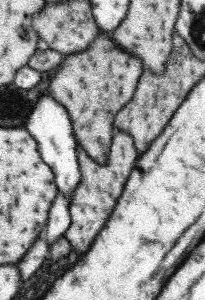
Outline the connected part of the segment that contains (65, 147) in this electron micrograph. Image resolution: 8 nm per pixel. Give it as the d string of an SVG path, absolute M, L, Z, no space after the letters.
M43 95L36 100L32 113L28 115L26 131L36 141L40 159L46 165L50 165L50 169L54 173L56 187L60 189L60 193L63 193L69 199L78 183L80 168L78 168L77 162L77 143L72 133L71 121L66 113L64 107L60 107L60 103L56 103L55 99L52 99L49 95Z

